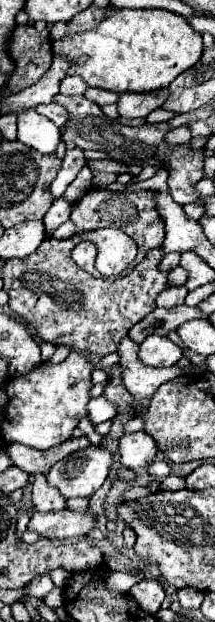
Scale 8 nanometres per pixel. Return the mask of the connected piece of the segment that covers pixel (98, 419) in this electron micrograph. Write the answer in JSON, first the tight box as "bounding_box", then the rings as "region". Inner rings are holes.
{"bounding_box":[89,397,117,425],"region":[[[97,397],[97,399],[91,399],[89,405],[89,419],[93,425],[99,425],[103,421],[109,421],[117,415],[117,409],[111,405],[111,401],[107,401],[105,397]]]}

